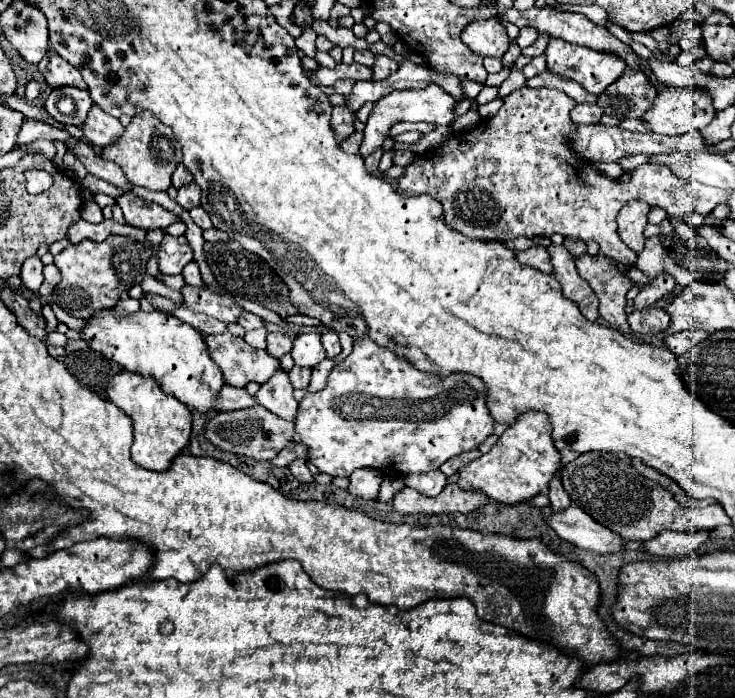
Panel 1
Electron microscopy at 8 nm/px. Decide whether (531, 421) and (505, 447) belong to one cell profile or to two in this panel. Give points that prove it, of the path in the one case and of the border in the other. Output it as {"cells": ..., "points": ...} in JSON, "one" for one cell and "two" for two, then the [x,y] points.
{"cells":"one","points":[[516,442]]}

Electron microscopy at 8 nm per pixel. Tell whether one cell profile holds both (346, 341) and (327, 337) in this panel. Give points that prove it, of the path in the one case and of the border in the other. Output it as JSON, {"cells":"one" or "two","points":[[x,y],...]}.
{"cells":"two","points":[[332,359],[341,353],[341,343],[336,332]]}

